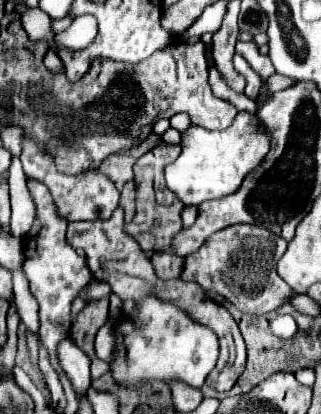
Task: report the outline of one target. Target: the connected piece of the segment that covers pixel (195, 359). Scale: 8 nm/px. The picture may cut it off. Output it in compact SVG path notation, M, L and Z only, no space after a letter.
M148 296L140 302L140 312L128 320L124 320L116 330L116 360L110 364L110 372L120 384L126 386L142 386L146 380L182 380L192 388L202 388L206 376L216 364L218 358L218 338L212 330L200 326L198 322L190 320L188 314L172 302L164 302L160 298Z

